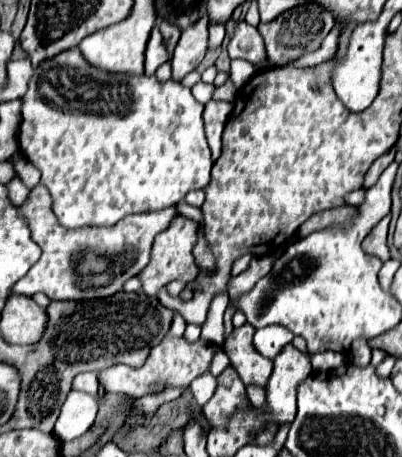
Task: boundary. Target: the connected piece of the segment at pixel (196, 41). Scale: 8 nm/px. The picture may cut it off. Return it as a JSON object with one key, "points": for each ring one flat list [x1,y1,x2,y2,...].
{"points":[[200,18,190,30,182,30,182,36,176,44,172,56,172,78,182,80,188,72,192,72,208,50,208,22]]}

